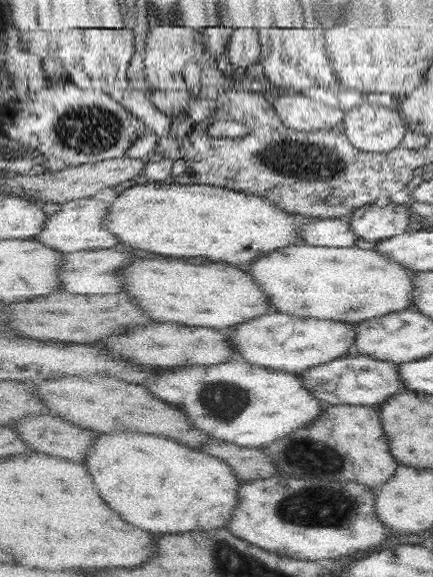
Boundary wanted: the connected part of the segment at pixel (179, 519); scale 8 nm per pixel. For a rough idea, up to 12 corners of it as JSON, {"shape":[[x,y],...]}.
{"shape":[[102,434],[88,471],[154,533],[228,527],[241,479],[216,456]]}

